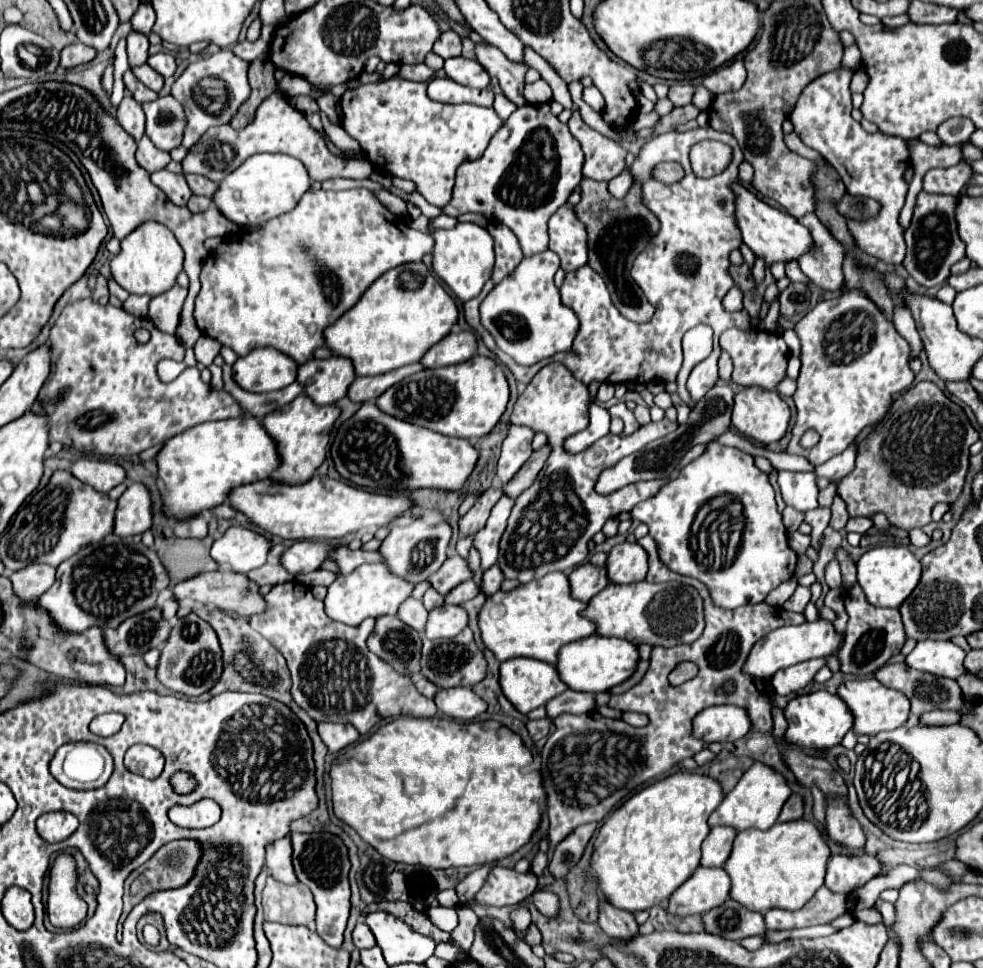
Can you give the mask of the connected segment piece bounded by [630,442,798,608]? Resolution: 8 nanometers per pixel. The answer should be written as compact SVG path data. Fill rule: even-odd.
M710 442L700 458L680 470L676 480L664 484L656 496L648 498L648 502L640 502L640 506L636 506L636 510L630 514L648 526L648 534L654 538L660 550L660 560L676 574L700 580L708 588L712 602L720 608L760 604L776 586L790 580L794 574L798 556L788 544L786 526L782 522L782 514L776 510L774 488L768 480L768 474L758 470L752 456L738 448ZM716 494L736 494L736 498L740 498L746 526L736 562L724 570L704 570L704 566L692 558L688 534L700 506L704 506L708 498L716 498Z

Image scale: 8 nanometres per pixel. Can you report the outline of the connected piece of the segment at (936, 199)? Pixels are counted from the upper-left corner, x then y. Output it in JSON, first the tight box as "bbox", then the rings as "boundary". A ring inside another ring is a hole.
{"bbox":[904,192,964,288],"boundary":[[[920,192],[916,198],[914,206],[914,216],[910,222],[910,228],[906,230],[906,258],[904,258],[904,268],[908,274],[924,288],[932,286],[942,286],[944,280],[950,276],[950,266],[958,260],[964,258],[964,242],[958,236],[958,226],[956,226],[956,196],[942,198],[936,194]]]}

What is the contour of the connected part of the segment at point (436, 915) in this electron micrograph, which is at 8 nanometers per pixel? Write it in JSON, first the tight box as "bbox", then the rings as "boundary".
{"bbox":[428,906,458,932],"boundary":[[[430,906],[428,908],[428,918],[444,932],[452,932],[458,926],[458,916],[456,908],[444,908],[444,906]]]}

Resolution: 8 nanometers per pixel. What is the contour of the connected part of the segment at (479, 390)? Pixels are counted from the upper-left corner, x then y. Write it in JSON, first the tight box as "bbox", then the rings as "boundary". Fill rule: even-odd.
{"bbox":[376,355,508,440],"boundary":[[[475,355],[462,364],[422,370],[404,378],[380,394],[376,406],[386,414],[416,426],[424,426],[438,434],[478,440],[496,426],[506,410],[508,396],[508,382],[502,368],[492,358]]]}

